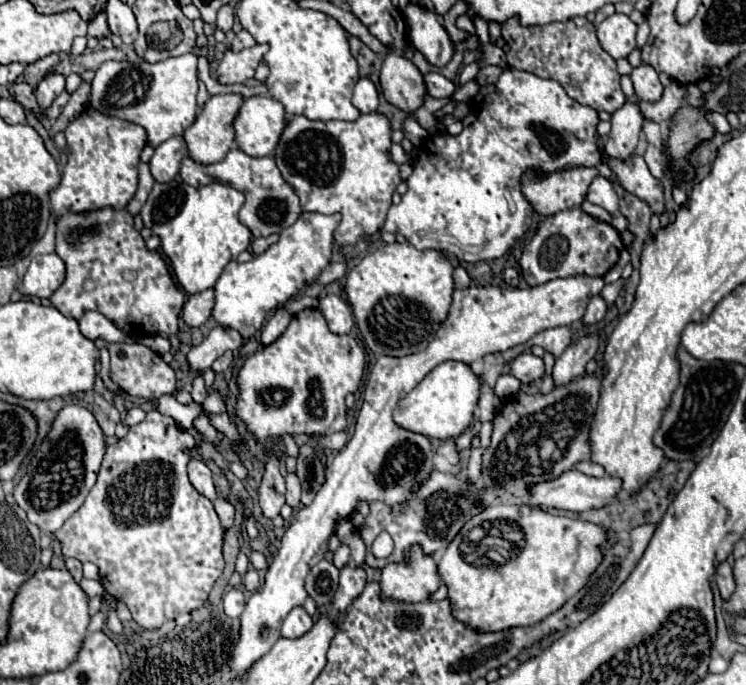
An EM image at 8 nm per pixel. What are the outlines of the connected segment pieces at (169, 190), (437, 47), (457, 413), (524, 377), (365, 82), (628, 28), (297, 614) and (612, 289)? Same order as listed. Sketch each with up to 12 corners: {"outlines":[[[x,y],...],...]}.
{"outlines":[[[155,183],[141,209],[177,283],[213,287],[253,239],[225,183]],[[429,7],[403,9],[407,33],[431,65],[445,67],[455,45]],[[437,365],[393,413],[397,425],[451,439],[473,423],[481,377]],[[521,353],[511,361],[511,375],[535,383],[545,373],[541,357]],[[359,79],[353,105],[361,113],[373,113],[379,91],[371,79]],[[623,13],[597,25],[599,43],[613,59],[635,49],[637,25]],[[303,607],[285,617],[281,635],[295,639],[313,627],[313,617]],[[623,279],[605,285],[601,291],[609,305],[615,303],[621,293]]]}

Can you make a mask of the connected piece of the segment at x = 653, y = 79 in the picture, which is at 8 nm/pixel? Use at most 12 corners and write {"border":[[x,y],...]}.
{"border":[[647,63],[631,71],[637,99],[657,101],[663,93],[657,71]]}

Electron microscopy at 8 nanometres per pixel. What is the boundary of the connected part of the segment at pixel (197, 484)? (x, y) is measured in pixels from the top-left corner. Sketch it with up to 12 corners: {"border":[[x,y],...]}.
{"border":[[201,459],[189,461],[189,481],[201,495],[217,499],[211,471]]}

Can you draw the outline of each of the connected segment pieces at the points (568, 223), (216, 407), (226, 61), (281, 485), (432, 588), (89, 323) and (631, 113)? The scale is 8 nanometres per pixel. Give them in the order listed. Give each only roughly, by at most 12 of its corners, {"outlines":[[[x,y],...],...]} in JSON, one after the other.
{"outlines":[[[575,207],[545,217],[519,265],[529,285],[603,277],[621,237]],[[211,391],[203,403],[207,413],[225,413],[219,391]],[[253,45],[239,53],[227,51],[217,67],[223,85],[245,83],[267,45]],[[267,451],[259,485],[259,505],[275,519],[285,505],[279,459]],[[411,547],[389,563],[381,593],[397,601],[429,599],[441,585],[433,555]],[[99,311],[79,319],[81,333],[107,343],[131,343],[133,337],[119,331]],[[627,99],[611,117],[607,155],[629,157],[637,147],[645,117]]]}

